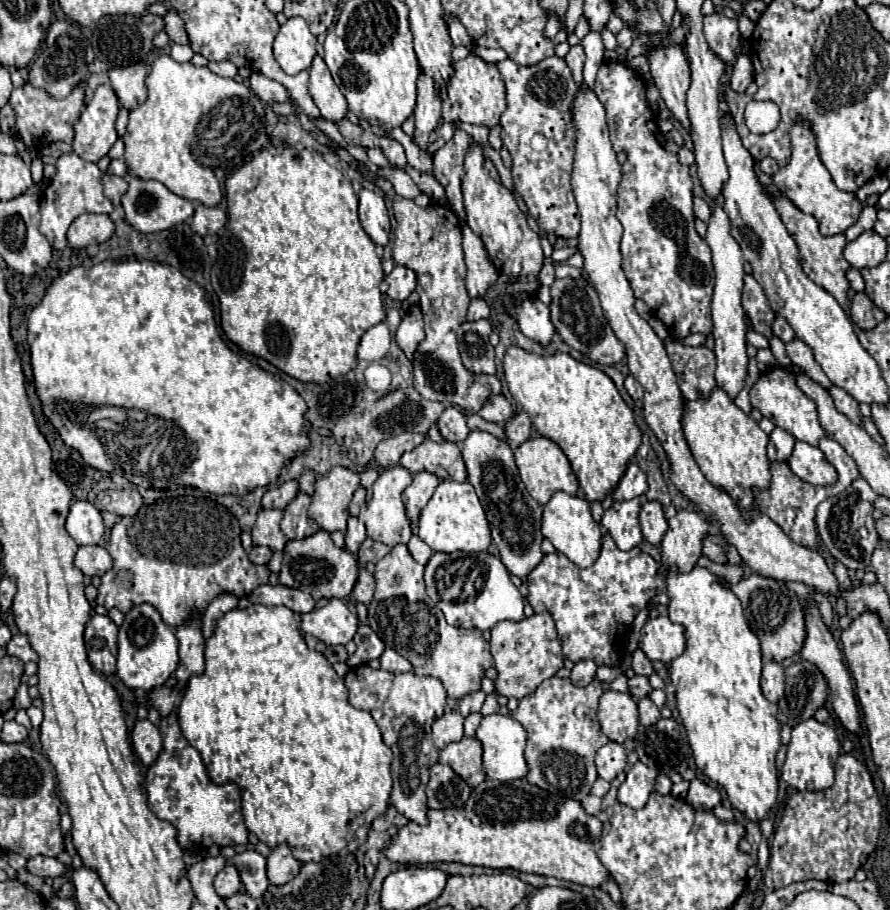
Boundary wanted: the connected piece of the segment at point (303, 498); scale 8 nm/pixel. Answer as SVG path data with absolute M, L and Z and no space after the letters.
M298 493L294 497L294 501L290 501L284 509L284 517L282 517L282 531L288 539L304 539L306 535L310 535L310 519L306 515L306 509L310 505L310 495L306 493Z

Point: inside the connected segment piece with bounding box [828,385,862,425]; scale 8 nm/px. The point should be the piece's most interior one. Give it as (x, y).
(845, 403)

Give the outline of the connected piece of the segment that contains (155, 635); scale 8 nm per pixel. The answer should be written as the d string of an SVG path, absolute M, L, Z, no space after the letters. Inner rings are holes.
M136 605L124 615L118 633L118 677L134 691L148 691L160 687L178 667L178 639L162 621L160 613L148 605Z

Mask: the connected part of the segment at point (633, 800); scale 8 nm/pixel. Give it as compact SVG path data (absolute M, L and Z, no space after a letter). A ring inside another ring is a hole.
M636 761L628 769L626 781L618 789L618 801L632 809L644 807L648 801L648 795L654 789L654 779L656 779L656 773L650 771L644 763Z

